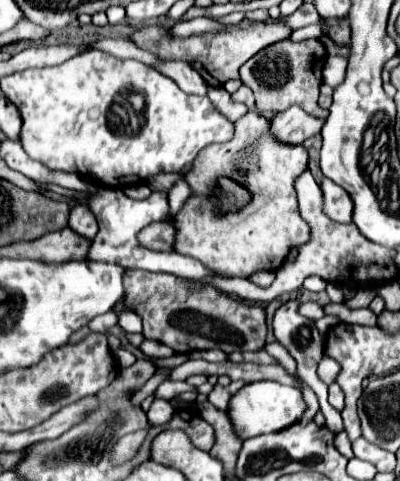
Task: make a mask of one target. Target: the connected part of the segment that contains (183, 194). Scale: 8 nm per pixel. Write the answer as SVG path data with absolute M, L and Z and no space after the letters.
M181 181L181 185L177 185L177 187L173 187L173 189L169 191L171 217L175 217L175 215L179 213L179 209L181 209L183 203L189 199L189 195L191 195L191 189L189 189L189 185L187 185L185 181Z

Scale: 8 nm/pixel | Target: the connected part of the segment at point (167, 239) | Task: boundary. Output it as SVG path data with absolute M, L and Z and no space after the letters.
M167 221L165 225L149 225L141 231L141 245L153 251L175 251L175 227Z

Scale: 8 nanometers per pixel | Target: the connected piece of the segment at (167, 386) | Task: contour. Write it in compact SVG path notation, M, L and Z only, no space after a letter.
M164 381L155 391L155 398L171 400L179 394L187 391L197 391L195 387L187 384L186 381Z

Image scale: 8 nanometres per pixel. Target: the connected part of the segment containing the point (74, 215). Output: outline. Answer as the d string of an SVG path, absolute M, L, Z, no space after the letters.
M75 205L75 207L71 209L69 227L71 227L77 235L81 235L81 237L85 237L85 239L89 239L89 241L93 241L95 235L97 235L95 215L93 215L87 207L83 207L83 205Z

